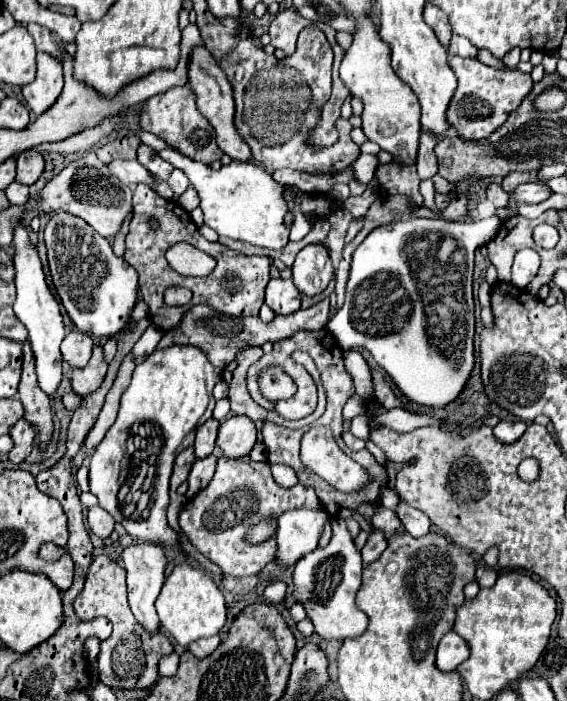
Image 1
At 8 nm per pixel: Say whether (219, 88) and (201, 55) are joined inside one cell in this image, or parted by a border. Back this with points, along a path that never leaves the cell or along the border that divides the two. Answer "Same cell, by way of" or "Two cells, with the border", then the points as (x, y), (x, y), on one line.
Same cell, by way of (195, 70)

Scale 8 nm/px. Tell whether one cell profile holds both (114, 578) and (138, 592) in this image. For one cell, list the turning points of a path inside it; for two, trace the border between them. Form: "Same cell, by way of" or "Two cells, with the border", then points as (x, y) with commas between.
Two cells, with the border (120, 561), (126, 570), (128, 599), (135, 618), (151, 634), (160, 631)

